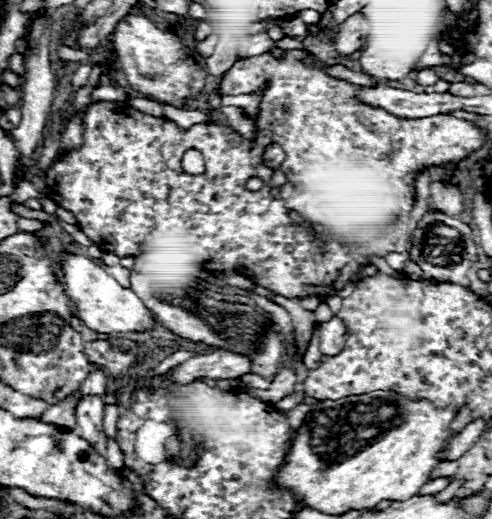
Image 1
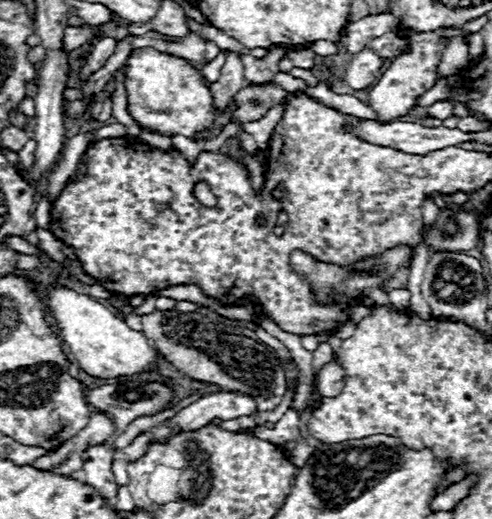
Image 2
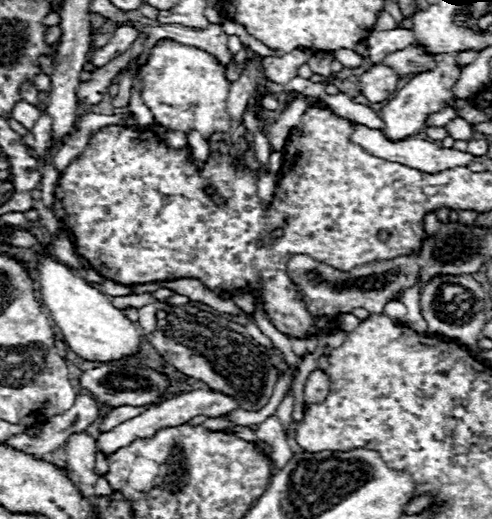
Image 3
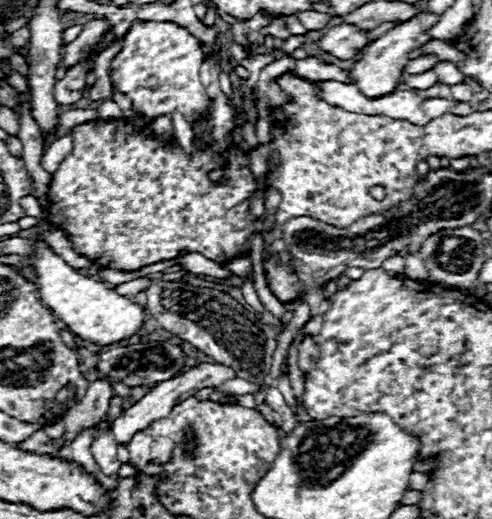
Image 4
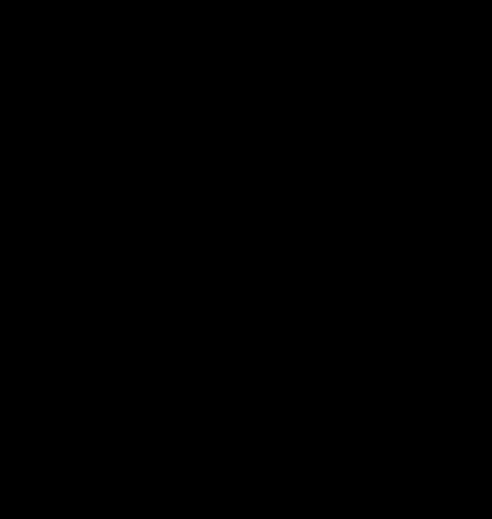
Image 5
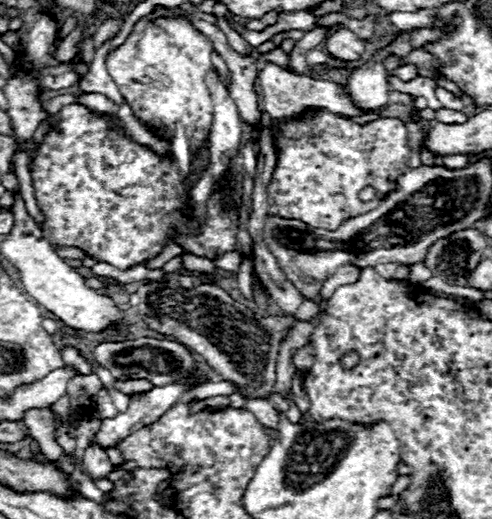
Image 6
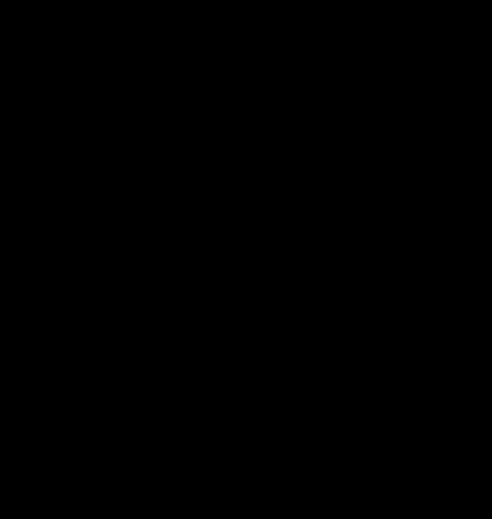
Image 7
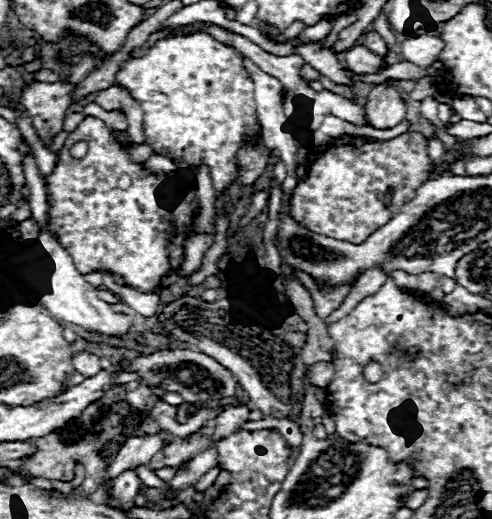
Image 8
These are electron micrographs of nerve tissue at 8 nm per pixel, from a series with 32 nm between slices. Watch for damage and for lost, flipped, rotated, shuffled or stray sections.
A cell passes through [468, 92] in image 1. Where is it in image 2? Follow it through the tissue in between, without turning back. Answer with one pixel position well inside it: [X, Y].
[468, 124]

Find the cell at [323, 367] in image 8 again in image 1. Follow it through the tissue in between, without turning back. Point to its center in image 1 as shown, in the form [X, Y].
[334, 335]

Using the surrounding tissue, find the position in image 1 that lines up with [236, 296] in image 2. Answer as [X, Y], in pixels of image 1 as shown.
[226, 259]

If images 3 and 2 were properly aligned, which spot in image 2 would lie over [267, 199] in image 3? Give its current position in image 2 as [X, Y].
[261, 198]

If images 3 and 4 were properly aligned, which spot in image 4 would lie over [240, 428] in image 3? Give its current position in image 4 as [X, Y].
[245, 397]

